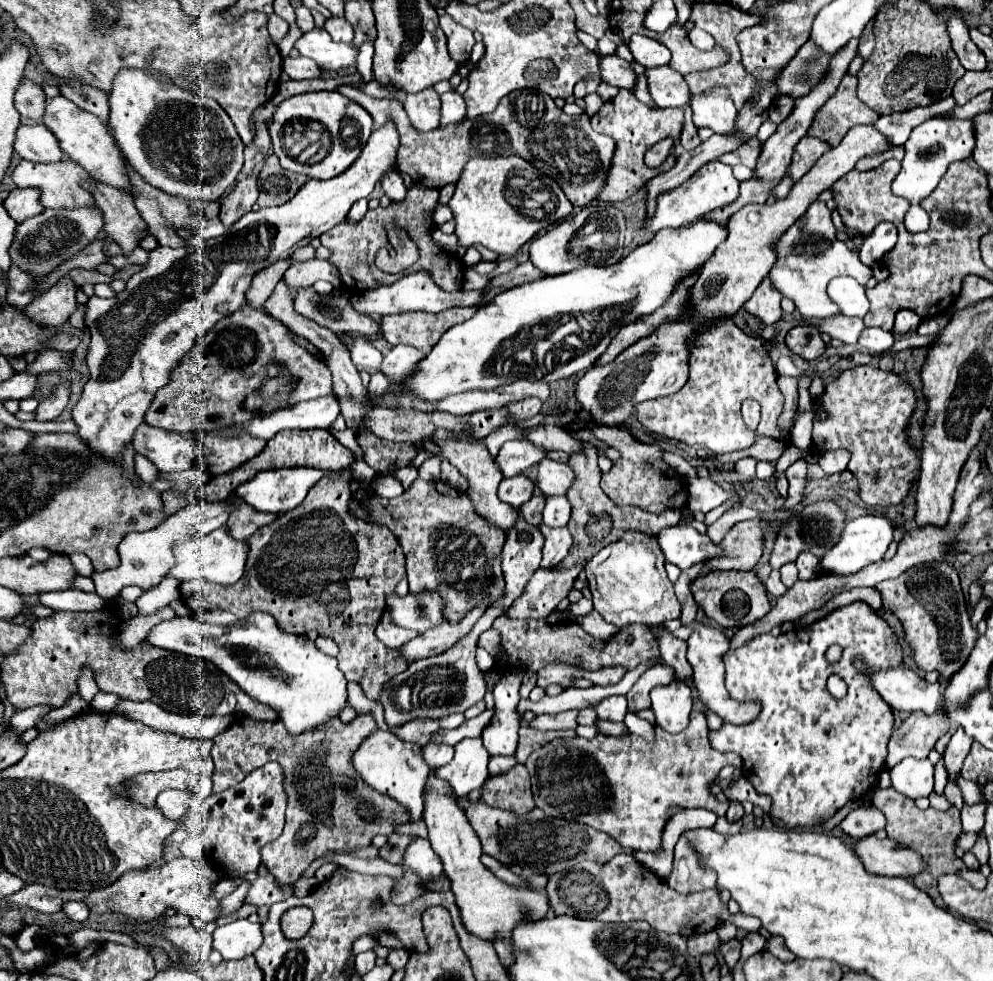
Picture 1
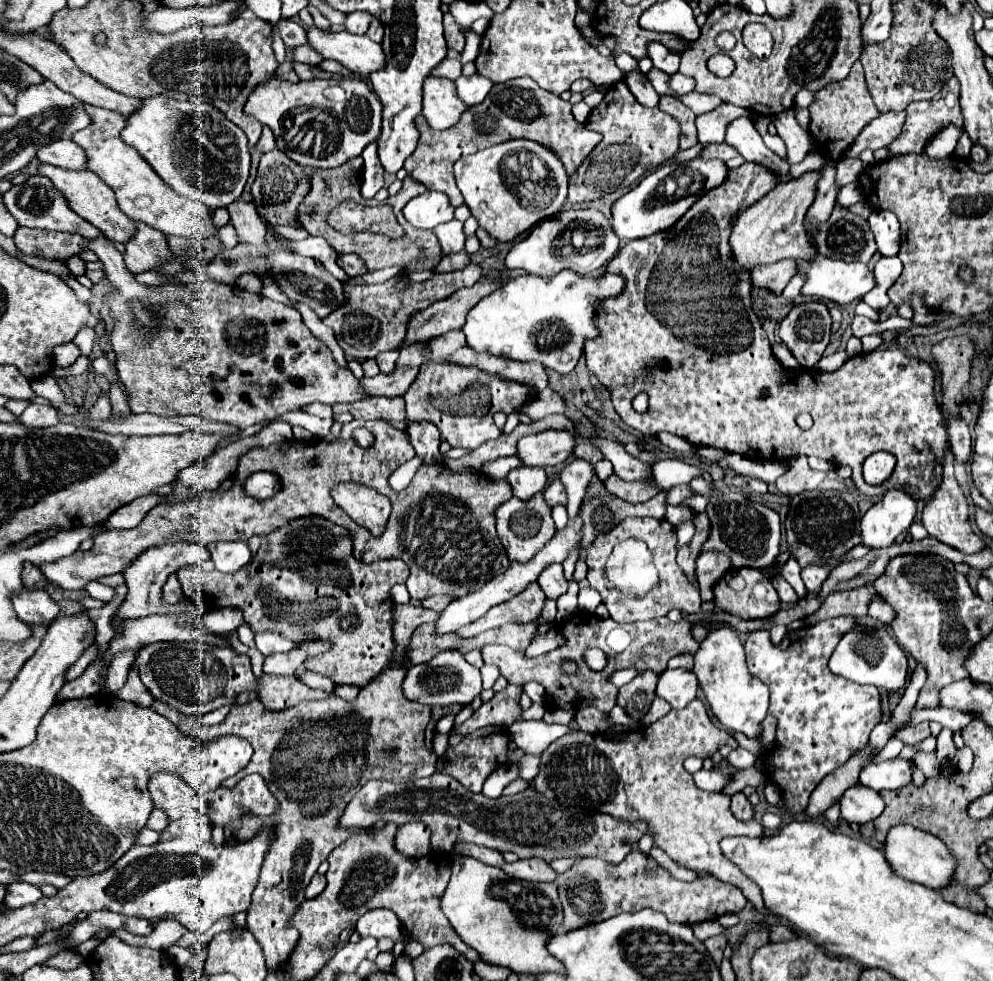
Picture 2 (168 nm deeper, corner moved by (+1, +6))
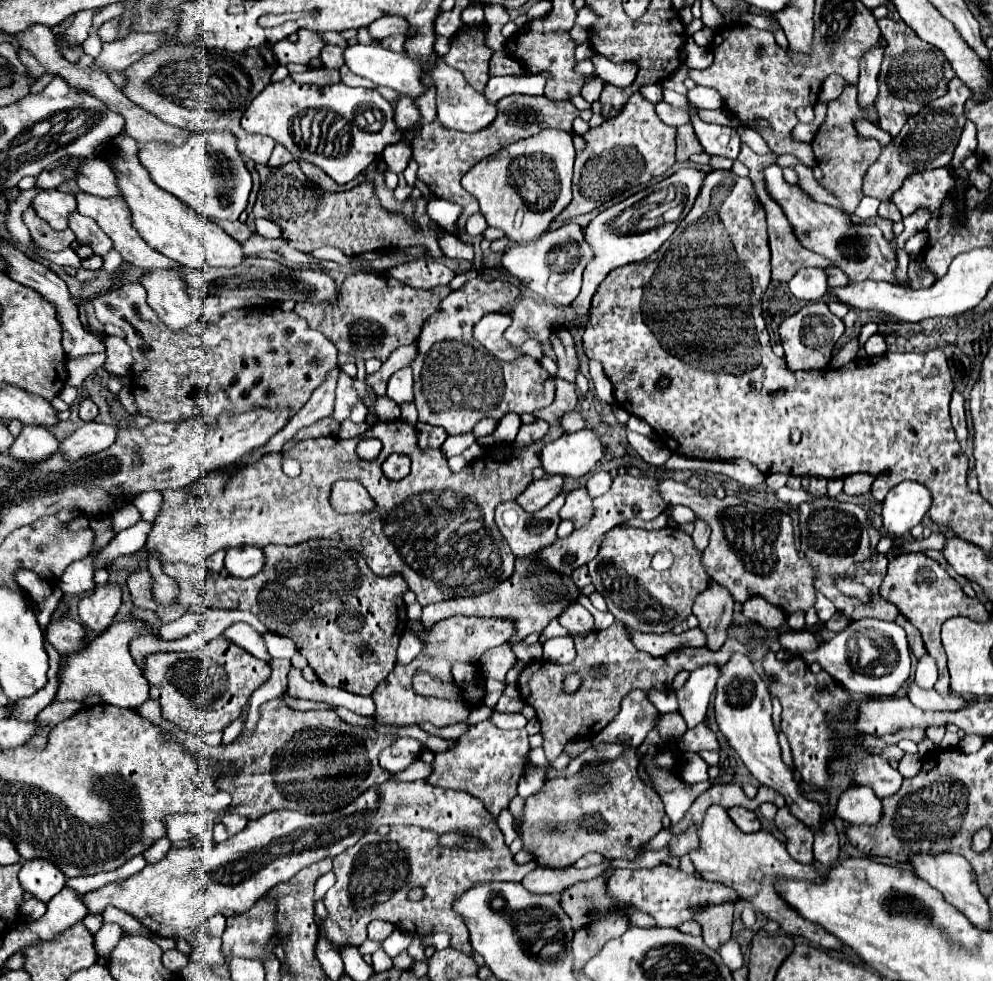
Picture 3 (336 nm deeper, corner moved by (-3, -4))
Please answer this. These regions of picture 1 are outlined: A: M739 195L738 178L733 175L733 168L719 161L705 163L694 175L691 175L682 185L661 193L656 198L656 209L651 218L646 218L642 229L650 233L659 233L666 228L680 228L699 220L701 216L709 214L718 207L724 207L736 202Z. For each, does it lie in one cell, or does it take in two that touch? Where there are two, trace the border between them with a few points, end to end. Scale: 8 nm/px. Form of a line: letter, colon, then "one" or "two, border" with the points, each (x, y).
A: one

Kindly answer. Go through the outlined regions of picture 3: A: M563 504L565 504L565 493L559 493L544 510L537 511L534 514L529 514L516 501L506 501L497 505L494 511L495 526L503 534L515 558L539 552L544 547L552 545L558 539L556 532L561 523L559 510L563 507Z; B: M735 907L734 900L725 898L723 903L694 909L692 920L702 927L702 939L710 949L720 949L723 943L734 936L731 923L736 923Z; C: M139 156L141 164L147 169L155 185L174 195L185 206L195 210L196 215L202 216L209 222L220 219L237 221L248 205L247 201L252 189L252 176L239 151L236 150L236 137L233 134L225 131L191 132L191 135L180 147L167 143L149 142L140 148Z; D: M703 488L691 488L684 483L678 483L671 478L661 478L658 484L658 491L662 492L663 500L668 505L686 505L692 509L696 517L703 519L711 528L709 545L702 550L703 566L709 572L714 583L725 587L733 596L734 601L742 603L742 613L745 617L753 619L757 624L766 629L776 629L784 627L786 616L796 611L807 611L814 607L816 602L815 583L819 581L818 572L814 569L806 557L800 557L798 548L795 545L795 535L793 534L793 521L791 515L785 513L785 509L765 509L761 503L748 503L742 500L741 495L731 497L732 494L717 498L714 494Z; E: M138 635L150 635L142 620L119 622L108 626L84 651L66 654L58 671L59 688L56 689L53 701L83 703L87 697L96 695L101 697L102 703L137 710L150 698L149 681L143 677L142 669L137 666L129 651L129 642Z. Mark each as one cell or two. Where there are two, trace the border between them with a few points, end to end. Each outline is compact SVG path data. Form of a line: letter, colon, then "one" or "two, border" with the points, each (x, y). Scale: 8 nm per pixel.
A: one
B: one
C: one
D: two, border (742, 603), (752, 596), (758, 595), (777, 606), (785, 616)
E: one

